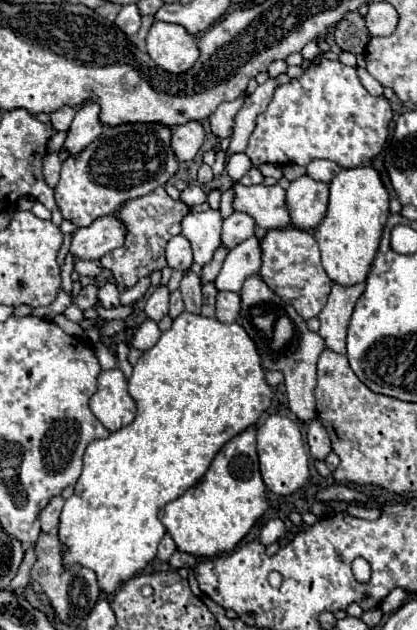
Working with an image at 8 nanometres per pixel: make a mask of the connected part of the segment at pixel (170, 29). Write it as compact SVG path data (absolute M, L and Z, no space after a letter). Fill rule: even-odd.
M155 20L153 26L149 28L145 42L147 42L147 54L151 56L151 60L159 68L171 74L181 74L189 70L199 58L195 36L187 34L185 28L179 24L167 24L167 22Z

